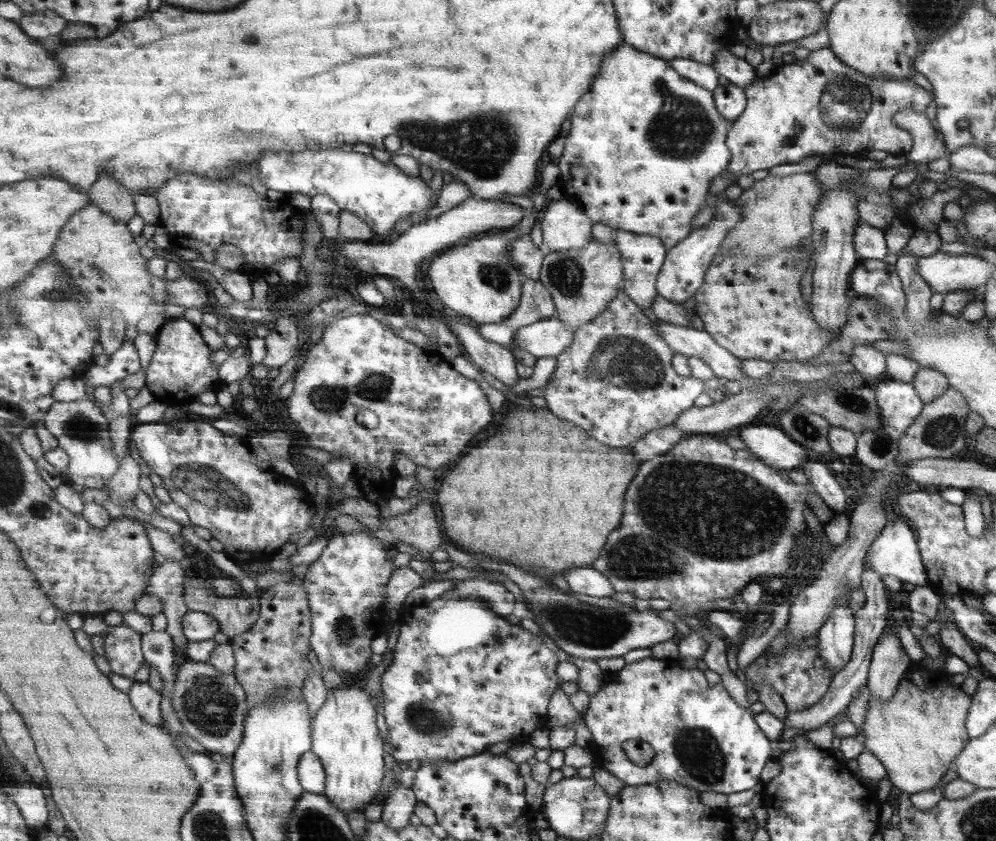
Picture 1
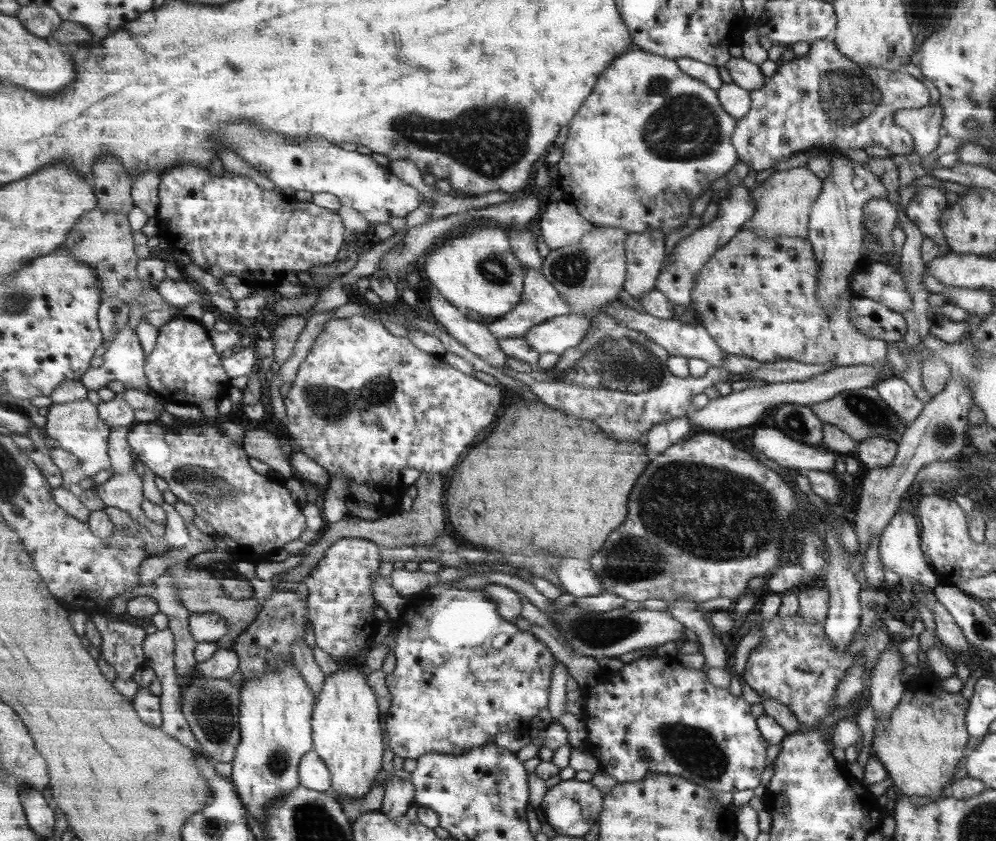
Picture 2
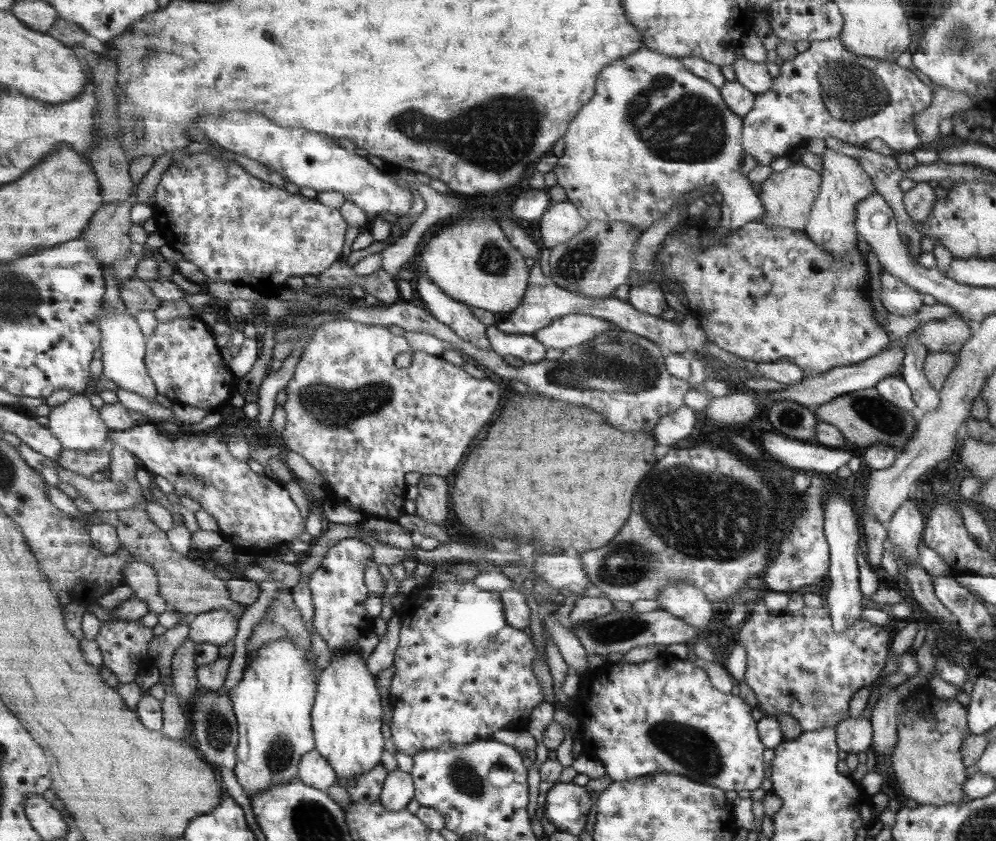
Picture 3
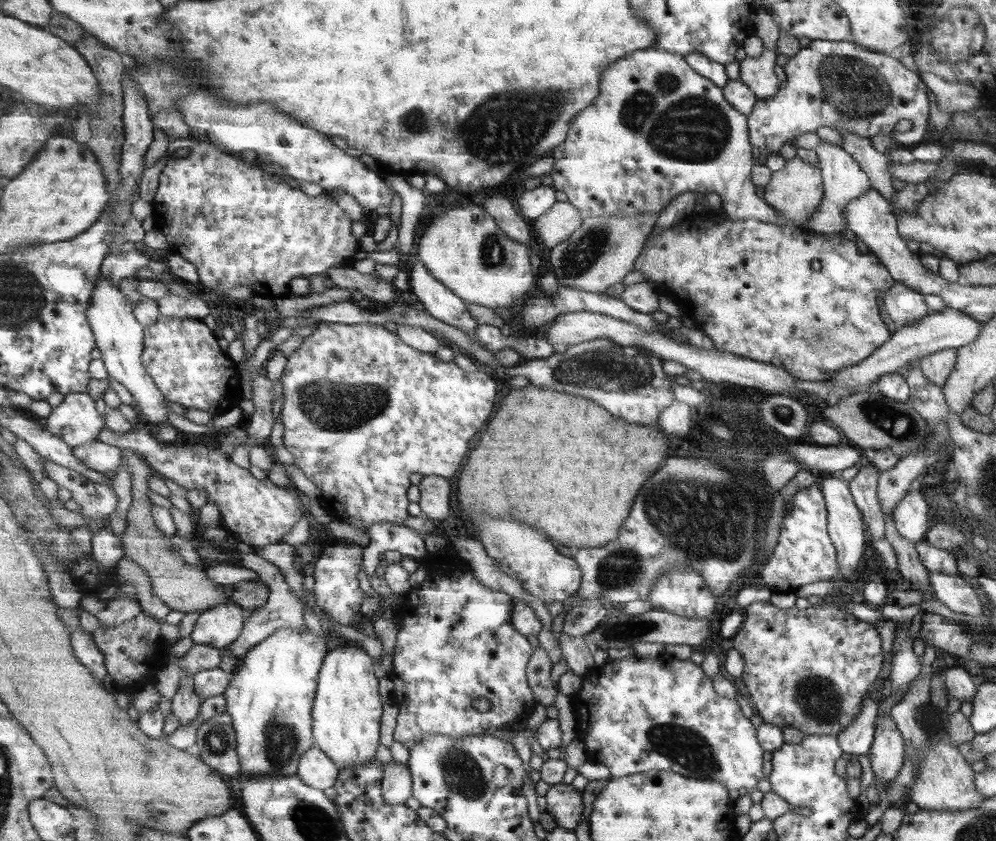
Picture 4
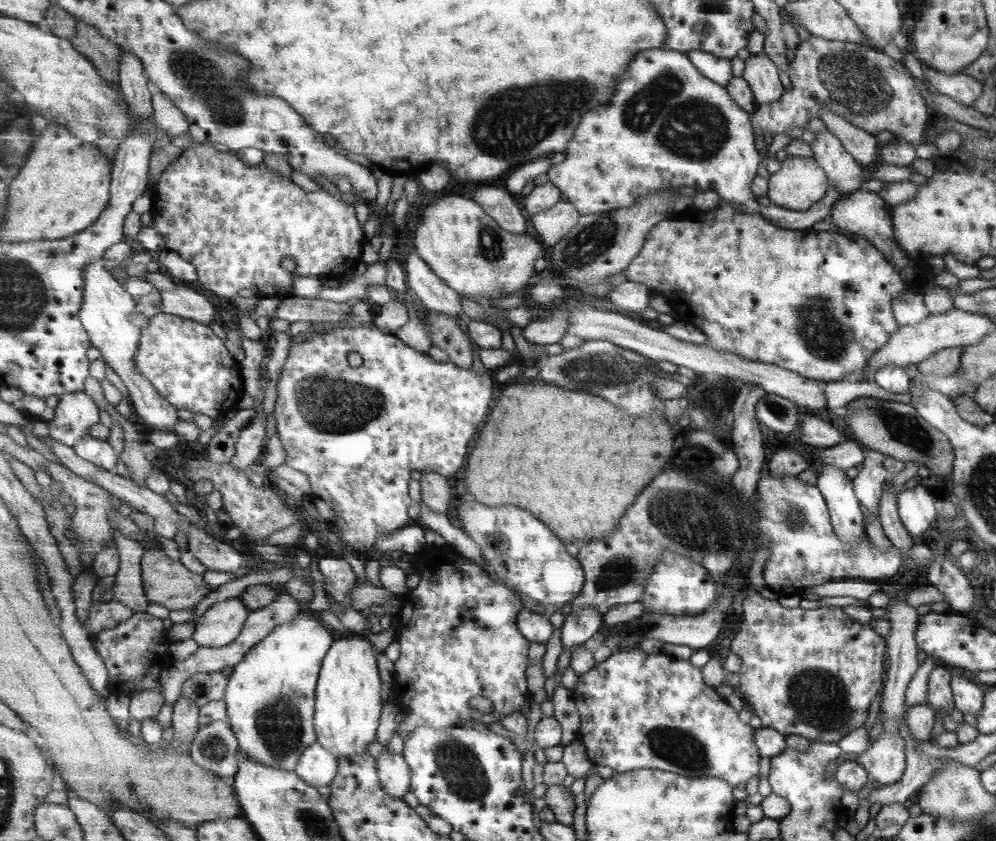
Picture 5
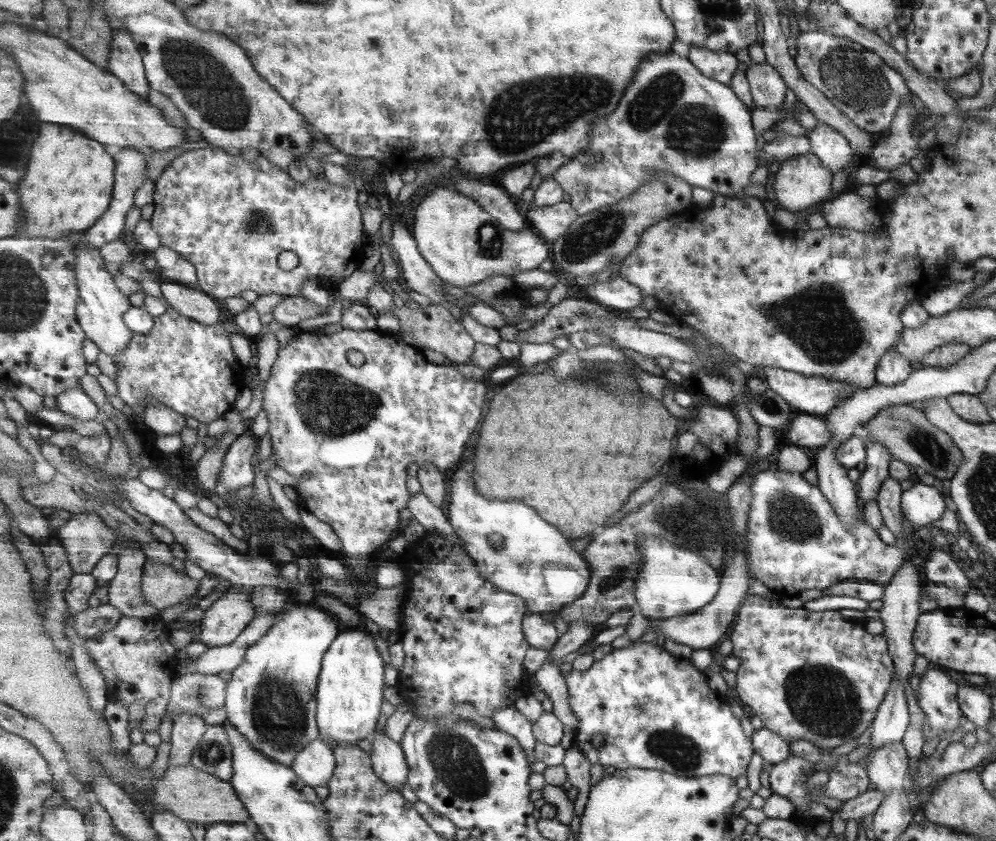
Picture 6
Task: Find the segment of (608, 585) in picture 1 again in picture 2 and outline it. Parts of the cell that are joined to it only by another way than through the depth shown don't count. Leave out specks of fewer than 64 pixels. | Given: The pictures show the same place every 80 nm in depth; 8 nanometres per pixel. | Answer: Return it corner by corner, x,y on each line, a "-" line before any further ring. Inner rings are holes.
565,558
552,560
551,570
555,572
567,592
578,598
599,596
606,592
603,581
593,570
590,559

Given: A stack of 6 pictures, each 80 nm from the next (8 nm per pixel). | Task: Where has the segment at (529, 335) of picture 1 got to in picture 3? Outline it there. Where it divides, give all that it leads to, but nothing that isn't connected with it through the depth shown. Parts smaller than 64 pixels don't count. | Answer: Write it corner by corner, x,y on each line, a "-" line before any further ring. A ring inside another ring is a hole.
571,314
564,318
551,321
551,324
539,332
535,332
535,339
549,348
556,348
563,352
569,348
581,346
585,342
596,339
607,332
625,332
613,325
611,321
597,319
590,315

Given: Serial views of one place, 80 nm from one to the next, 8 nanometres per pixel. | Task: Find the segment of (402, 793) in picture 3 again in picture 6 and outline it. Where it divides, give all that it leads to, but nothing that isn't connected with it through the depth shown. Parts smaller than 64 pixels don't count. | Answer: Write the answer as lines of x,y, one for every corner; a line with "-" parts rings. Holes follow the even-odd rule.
376,732
373,740
371,758
375,773
389,784
395,791
403,790
408,784
410,764
407,762
403,747
388,738
385,734

